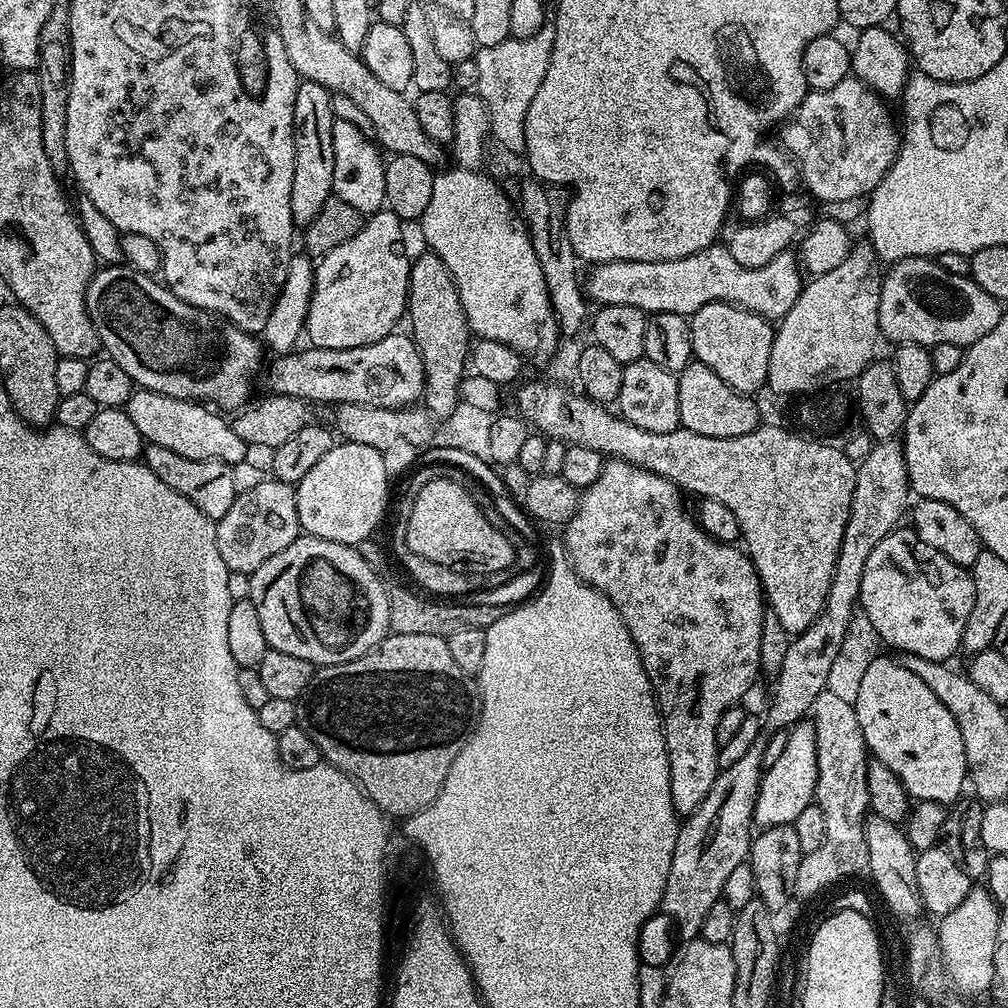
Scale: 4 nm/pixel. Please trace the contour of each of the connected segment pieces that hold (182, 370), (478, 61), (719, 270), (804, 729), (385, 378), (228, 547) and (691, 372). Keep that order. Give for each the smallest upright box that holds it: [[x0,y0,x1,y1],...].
[[84,266,265,410],[474,22,556,155],[586,243,802,322],[755,722,818,829],[262,334,426,408],[216,478,302,574],[678,359,762,438]]

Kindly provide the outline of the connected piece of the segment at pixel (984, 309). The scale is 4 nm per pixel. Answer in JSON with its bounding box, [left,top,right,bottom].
[880,256,1001,346]

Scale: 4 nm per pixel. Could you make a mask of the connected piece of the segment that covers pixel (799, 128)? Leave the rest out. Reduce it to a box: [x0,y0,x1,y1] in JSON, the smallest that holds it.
[781,76,900,202]

